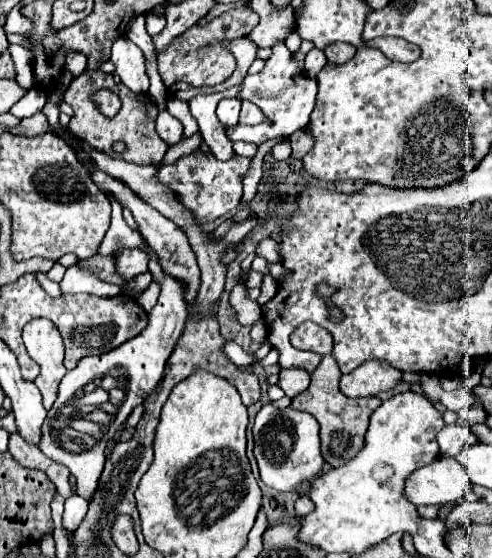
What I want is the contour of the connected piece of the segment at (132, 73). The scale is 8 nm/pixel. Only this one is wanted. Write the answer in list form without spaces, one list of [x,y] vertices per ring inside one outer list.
[[[126,37],[116,39],[112,45],[110,61],[116,65],[120,81],[134,93],[148,93],[148,75],[144,71],[142,51]]]

